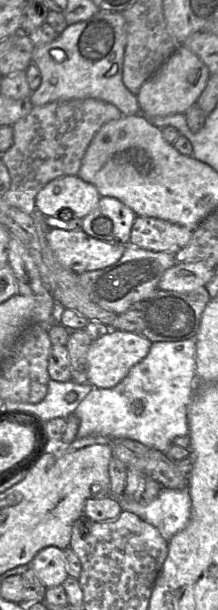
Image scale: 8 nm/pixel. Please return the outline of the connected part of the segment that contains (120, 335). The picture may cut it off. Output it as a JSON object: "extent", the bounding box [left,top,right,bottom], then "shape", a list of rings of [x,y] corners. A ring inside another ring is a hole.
{"extent":[87,330,152,388],"shape":[[[110,330],[93,340],[87,353],[88,383],[96,388],[113,388],[126,377],[133,366],[147,356],[151,345],[152,342],[148,339],[121,330]]]}

